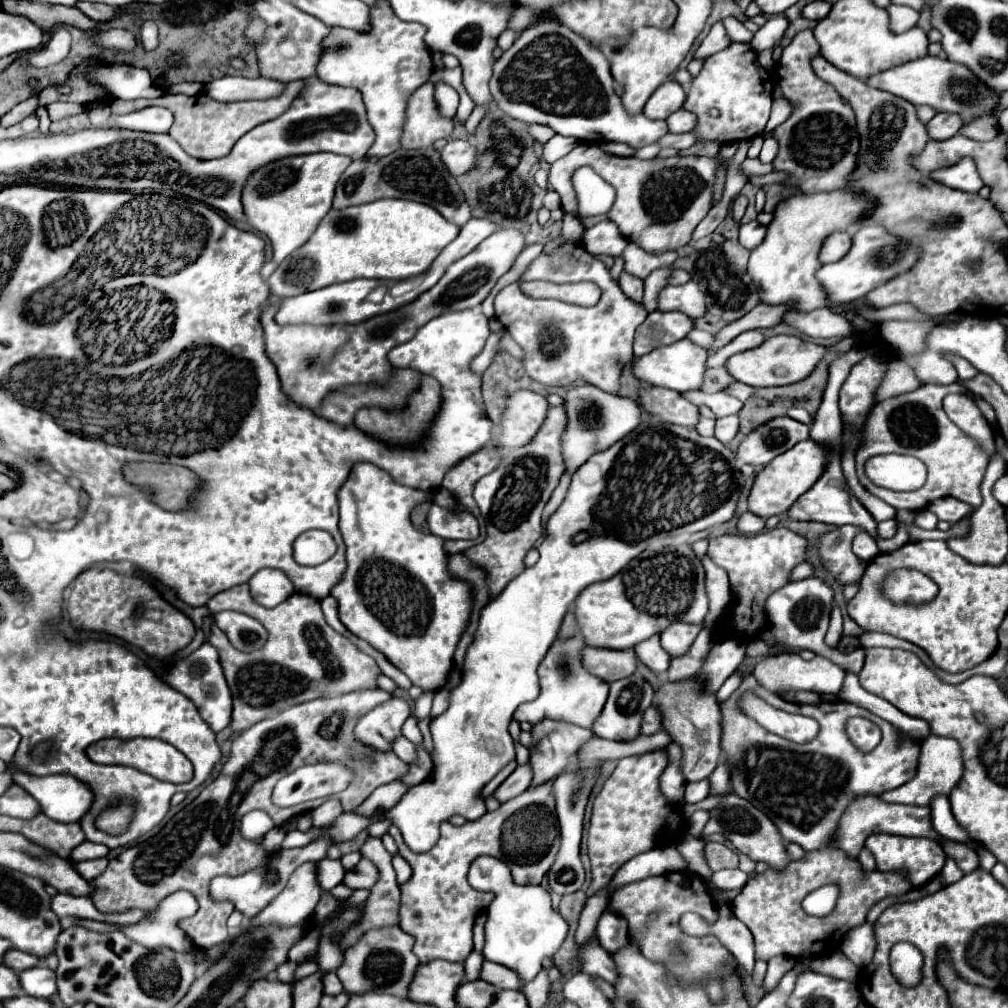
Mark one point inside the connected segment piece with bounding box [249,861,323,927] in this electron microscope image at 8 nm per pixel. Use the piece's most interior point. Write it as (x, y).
(298, 901)

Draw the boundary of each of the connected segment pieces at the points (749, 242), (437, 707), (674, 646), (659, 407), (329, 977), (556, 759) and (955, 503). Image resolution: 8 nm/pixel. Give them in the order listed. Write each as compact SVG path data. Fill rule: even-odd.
M751 221L751 223L745 223L739 227L739 241L749 251L755 249L757 245L761 245L765 235L767 235L767 227L761 225L759 221Z
M439 689L439 691L435 693L433 709L431 709L431 717L439 715L439 713L443 713L443 711L447 709L447 695L449 695L449 691L447 691L447 689Z
M675 621L661 633L661 645L671 657L679 657L691 647L691 643L695 641L701 629L703 629L701 625L689 625L685 621Z
M651 387L647 391L639 393L639 403L645 411L659 415L667 423L675 425L697 425L701 419L699 407L689 403L681 393L663 389L663 387Z
M331 971L331 973L325 973L325 977L323 977L323 981L325 981L325 993L327 995L339 995L339 993L343 993L343 985L341 985L341 981L339 981L339 977Z
M543 719L531 729L533 743L529 747L533 785L553 779L569 759L593 737L591 729L571 725L567 721Z
M950 496L935 499L927 509L933 511L939 520L949 521L952 525L973 511L969 504Z

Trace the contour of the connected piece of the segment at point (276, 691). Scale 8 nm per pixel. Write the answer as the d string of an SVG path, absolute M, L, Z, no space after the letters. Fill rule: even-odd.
M235 585L223 593L217 593L207 607L211 613L237 609L239 613L247 615L251 609L251 617L255 617L269 631L267 643L247 657L235 657L235 649L217 649L233 697L231 729L235 731L245 731L247 727L265 719L271 709L287 709L317 697L335 697L363 687L377 687L375 677L381 671L379 667L375 669L375 661L325 623L315 597L293 593L281 605L267 609L255 605L247 585Z

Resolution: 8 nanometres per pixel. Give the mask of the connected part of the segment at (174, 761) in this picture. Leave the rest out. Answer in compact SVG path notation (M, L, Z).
M103 739L103 741L97 741L93 745L87 747L87 757L95 763L113 763L113 765L129 765L129 767L135 767L143 773L149 773L161 781L169 781L169 783L185 783L191 779L191 773L193 773L193 765L191 761L179 753L173 745L167 745L165 741L161 739L129 739L129 741L123 741L123 739Z

